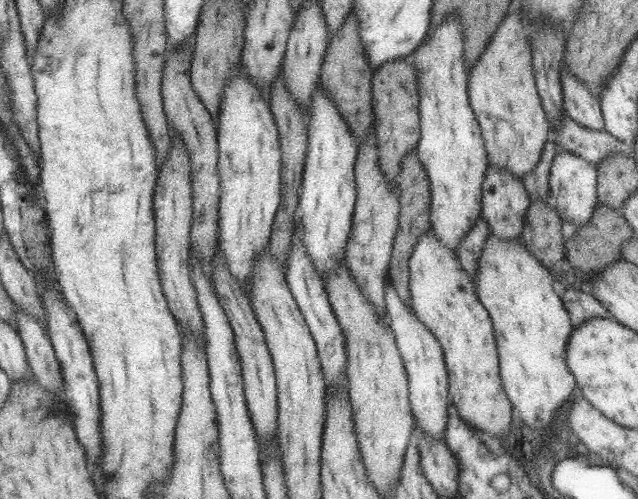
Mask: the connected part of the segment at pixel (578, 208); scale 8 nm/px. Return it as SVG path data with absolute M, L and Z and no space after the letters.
M558 149L553 157L549 169L549 195L554 211L559 215L561 221L570 223L575 228L581 228L589 222L590 216L598 203L596 194L597 168L589 161L581 159L571 153Z

